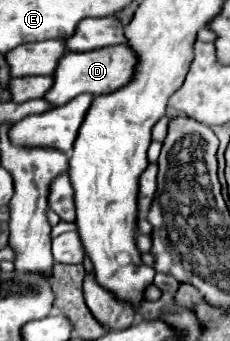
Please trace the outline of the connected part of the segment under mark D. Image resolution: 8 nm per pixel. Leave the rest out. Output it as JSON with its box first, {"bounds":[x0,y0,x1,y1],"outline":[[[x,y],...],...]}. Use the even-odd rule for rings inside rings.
{"bounds":[44,45,136,105],"outline":[[[126,45],[102,47],[84,53],[66,53],[64,57],[60,57],[60,65],[56,65],[56,73],[52,73],[54,83],[52,89],[48,89],[48,93],[44,95],[44,99],[52,101],[52,105],[64,105],[82,93],[92,93],[92,95],[112,93],[130,81],[134,73],[134,65],[136,65],[136,55]]]}

